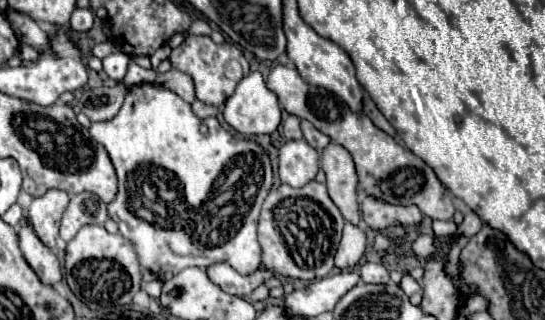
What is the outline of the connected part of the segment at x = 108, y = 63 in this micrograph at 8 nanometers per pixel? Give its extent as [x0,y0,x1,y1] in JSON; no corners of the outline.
[103,52,129,82]

